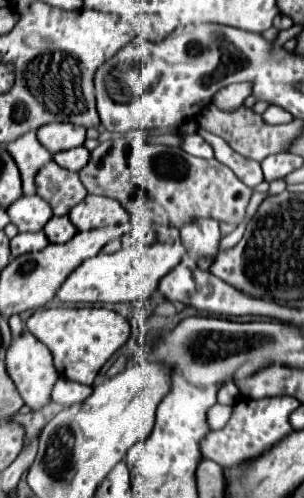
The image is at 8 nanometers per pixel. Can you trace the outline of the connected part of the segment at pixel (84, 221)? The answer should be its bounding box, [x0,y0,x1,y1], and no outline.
[69,195,131,231]

